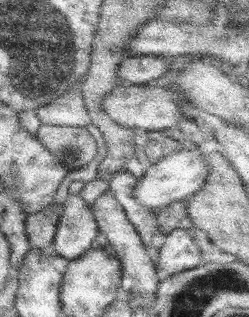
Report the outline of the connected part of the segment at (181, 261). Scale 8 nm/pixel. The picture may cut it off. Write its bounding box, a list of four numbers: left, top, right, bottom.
[156,228,204,281]

